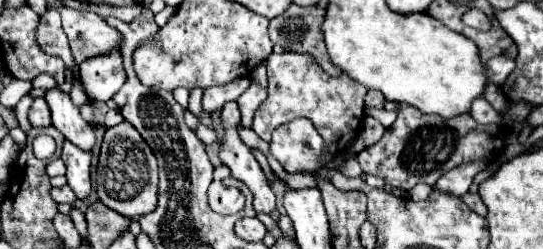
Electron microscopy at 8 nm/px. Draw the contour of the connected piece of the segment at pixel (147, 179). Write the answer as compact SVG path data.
M127 121L107 127L97 165L97 195L113 211L139 219L157 205L157 161L145 139Z

